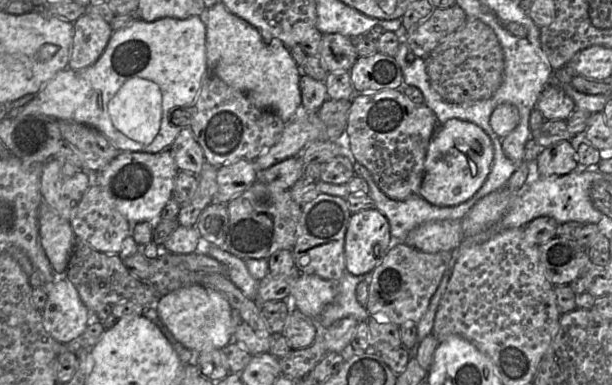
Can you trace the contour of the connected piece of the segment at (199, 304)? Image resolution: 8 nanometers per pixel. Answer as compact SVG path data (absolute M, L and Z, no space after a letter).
M191 284L162 296L155 307L175 339L196 354L204 350L223 349L234 340L234 313L227 298L212 288Z

